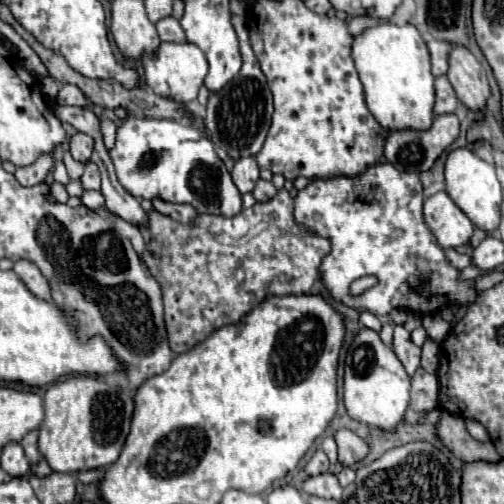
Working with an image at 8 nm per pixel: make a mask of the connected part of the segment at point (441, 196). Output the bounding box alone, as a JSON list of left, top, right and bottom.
[425,192,473,248]

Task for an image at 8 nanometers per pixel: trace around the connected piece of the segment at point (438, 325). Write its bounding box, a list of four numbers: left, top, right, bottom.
[423,314,451,342]

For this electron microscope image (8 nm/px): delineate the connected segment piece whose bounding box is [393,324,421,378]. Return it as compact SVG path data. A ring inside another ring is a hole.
M393 324L393 330L395 330L395 340L393 340L393 350L395 354L399 356L401 364L405 366L405 372L413 378L415 370L419 368L419 356L421 356L421 348L415 346L413 342L409 342L409 332L399 326L399 324Z

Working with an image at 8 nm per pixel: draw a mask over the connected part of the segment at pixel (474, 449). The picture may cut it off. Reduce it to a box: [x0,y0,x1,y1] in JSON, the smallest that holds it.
[437,410,503,462]

